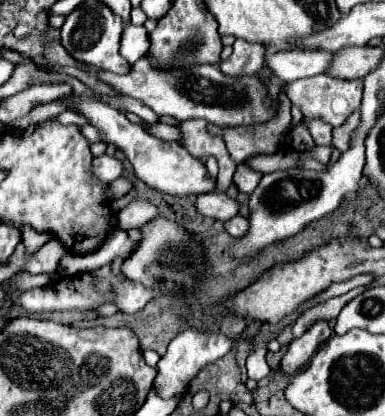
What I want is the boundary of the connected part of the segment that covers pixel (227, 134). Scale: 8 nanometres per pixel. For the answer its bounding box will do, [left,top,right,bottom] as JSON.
[207,85,291,163]

